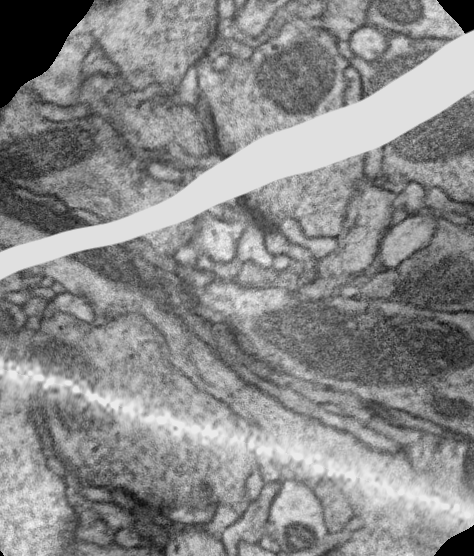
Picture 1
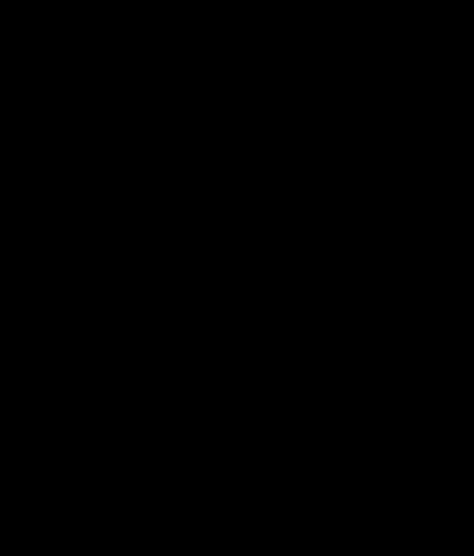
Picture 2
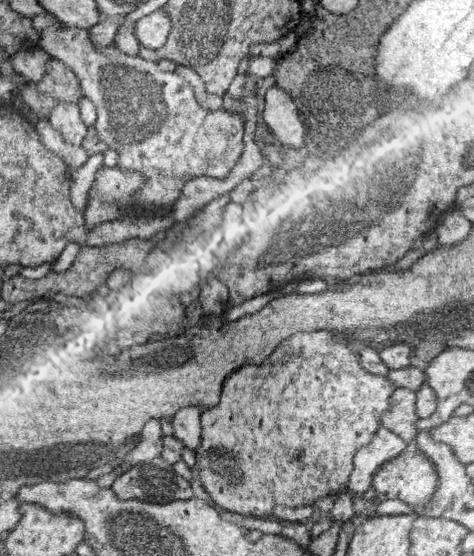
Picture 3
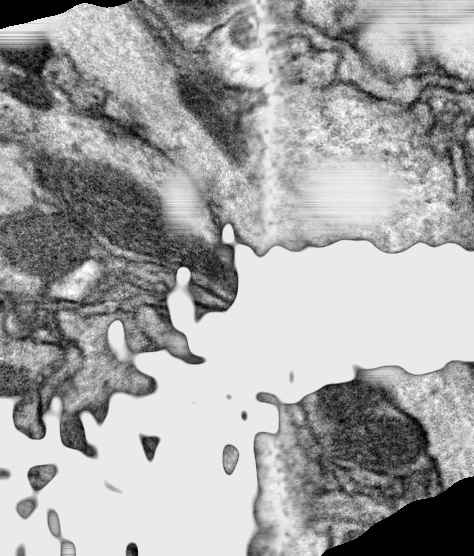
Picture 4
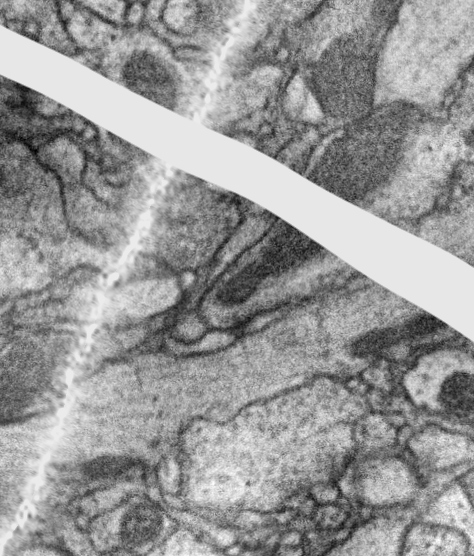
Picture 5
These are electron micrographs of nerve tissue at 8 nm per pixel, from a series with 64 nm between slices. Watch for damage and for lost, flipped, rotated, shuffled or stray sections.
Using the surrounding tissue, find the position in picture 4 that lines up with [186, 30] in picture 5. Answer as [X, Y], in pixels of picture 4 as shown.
[25, 426]

